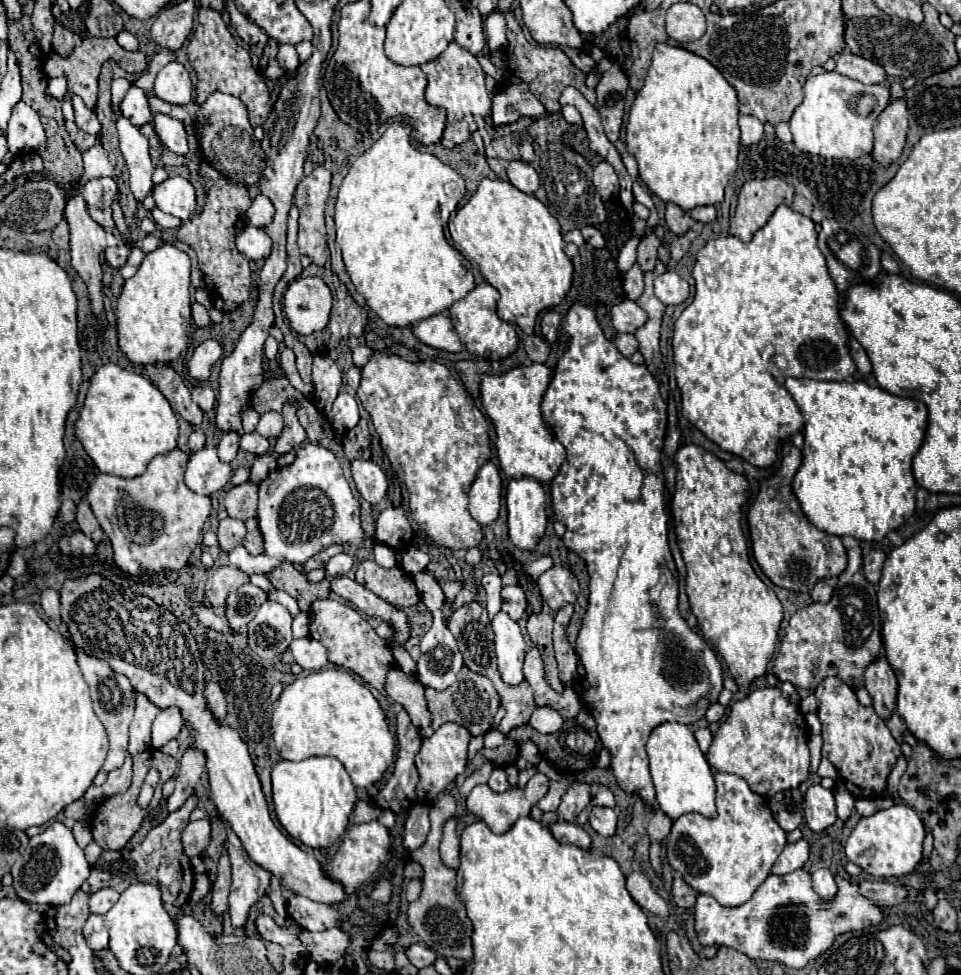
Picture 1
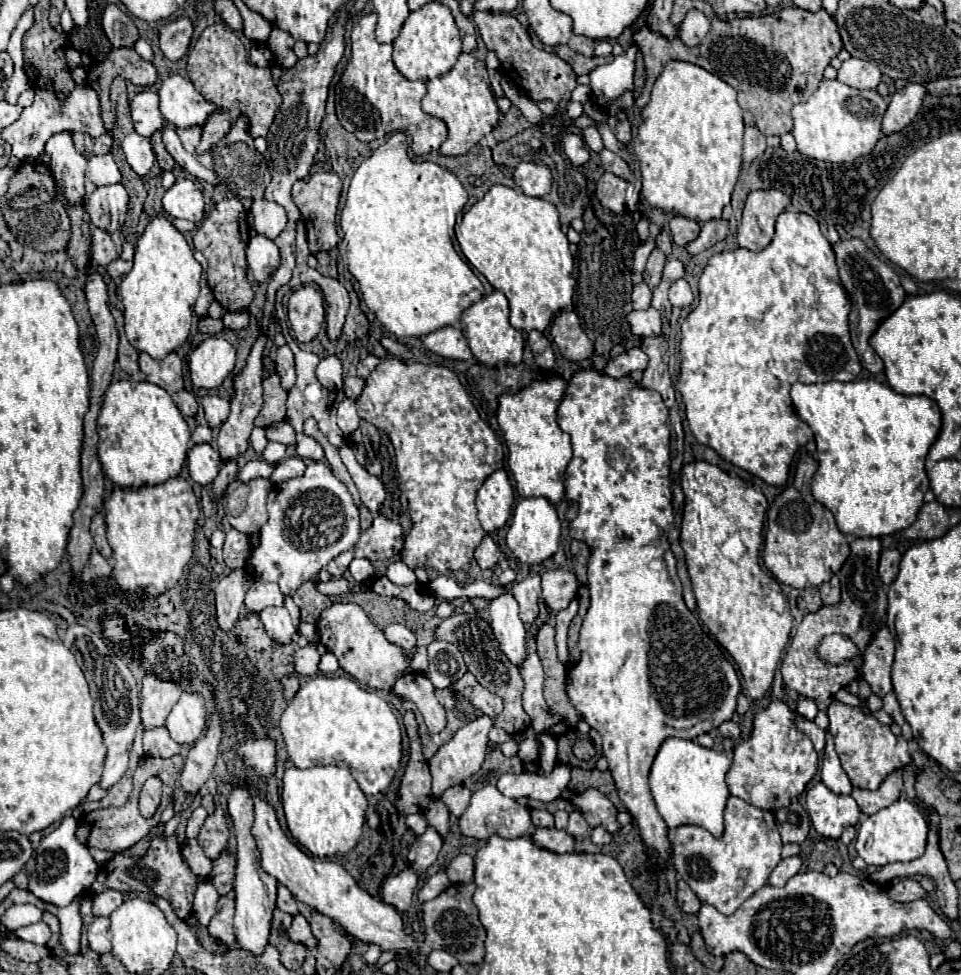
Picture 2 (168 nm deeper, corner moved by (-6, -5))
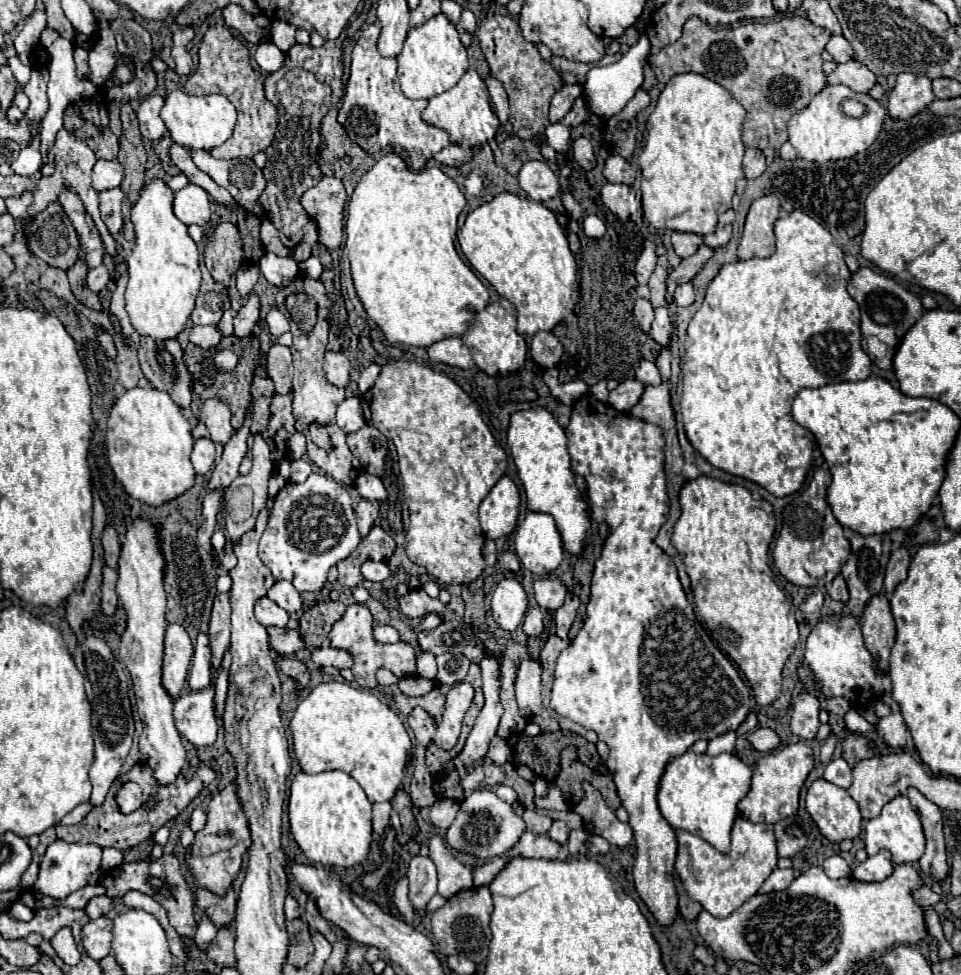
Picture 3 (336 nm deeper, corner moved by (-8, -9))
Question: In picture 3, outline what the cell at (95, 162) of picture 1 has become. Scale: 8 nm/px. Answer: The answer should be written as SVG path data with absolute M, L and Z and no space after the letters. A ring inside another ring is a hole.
M117 159L97 161L93 167L93 187L97 191L119 187L123 181L123 167Z

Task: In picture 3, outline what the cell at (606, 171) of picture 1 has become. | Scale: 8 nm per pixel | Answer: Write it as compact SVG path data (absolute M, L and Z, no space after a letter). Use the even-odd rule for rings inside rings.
M605 183L601 189L601 201L605 207L611 209L619 219L629 217L629 207L627 207L627 197L629 197L629 187L627 185L617 185L617 183Z

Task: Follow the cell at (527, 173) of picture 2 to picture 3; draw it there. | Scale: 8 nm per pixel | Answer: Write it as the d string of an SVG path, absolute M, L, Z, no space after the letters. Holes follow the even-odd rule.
M527 161L519 171L519 185L533 201L547 201L559 195L559 181L545 161Z

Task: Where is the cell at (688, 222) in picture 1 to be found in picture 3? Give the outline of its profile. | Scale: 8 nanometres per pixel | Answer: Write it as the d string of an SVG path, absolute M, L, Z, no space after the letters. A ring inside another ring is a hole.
M675 231L671 241L673 241L675 253L681 259L685 259L685 257L689 257L689 255L693 255L697 251L697 247L703 243L703 237L697 235L697 233L679 233L679 231Z

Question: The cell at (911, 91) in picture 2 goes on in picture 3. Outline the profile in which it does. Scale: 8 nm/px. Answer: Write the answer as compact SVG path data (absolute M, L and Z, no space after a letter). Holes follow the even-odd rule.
M901 73L897 75L897 85L889 95L889 115L891 119L911 119L923 111L935 99L931 91L931 81L925 75Z

